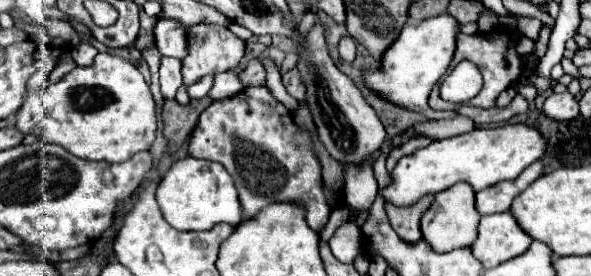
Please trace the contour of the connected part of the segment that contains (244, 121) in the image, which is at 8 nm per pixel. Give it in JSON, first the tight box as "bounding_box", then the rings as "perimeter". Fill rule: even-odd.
{"bounding_box":[188,86,330,230],"perimeter":[[[266,86],[244,88],[240,94],[212,102],[190,136],[188,154],[192,158],[220,162],[234,178],[244,220],[258,216],[268,204],[298,204],[306,212],[312,230],[320,230],[330,216],[322,196],[320,164],[312,152],[308,132],[298,130],[292,112],[280,104]]]}

